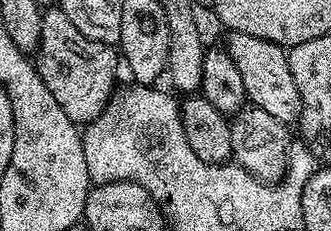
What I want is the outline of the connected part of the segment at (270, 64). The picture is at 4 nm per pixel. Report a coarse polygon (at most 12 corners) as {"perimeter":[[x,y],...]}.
{"perimeter":[[231,31],[247,100],[293,124],[302,98],[287,48]]}

